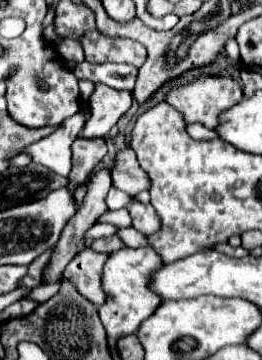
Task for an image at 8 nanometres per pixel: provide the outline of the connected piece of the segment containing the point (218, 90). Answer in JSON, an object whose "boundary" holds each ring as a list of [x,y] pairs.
{"boundary":[[[203,76],[179,90],[173,90],[167,96],[167,102],[183,114],[185,122],[199,122],[213,130],[219,124],[219,114],[239,104],[241,98],[243,90],[235,80],[225,76]]]}

